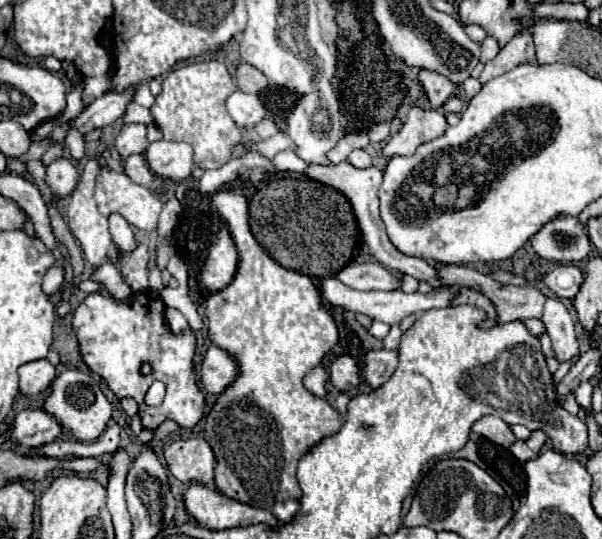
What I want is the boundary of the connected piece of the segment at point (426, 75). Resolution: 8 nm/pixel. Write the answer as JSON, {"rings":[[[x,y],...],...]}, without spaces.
{"rings":[[[422,70],[418,78],[430,98],[432,108],[442,108],[444,102],[448,100],[448,78],[432,70]]]}

